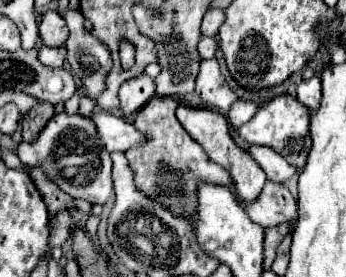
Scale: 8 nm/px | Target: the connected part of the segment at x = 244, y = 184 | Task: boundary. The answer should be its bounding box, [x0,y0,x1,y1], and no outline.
[176,105,266,203]

